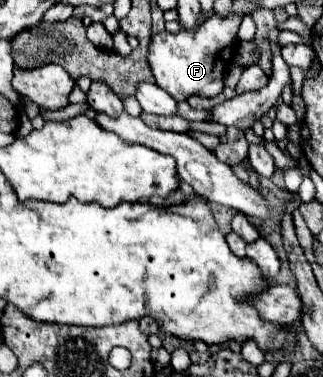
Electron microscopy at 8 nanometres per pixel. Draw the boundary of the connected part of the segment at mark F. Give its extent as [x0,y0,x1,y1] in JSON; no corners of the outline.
[147,17,242,101]

